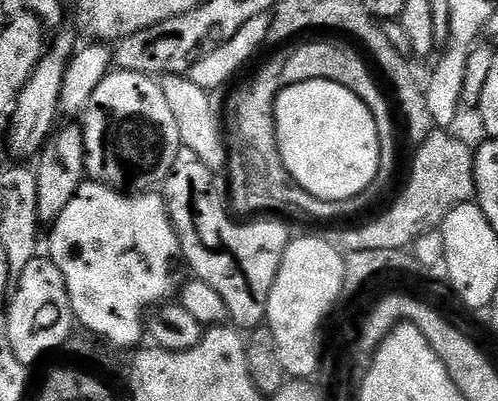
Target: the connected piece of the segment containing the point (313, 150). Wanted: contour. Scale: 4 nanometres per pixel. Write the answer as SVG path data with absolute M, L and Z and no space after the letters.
M306 80L302 84L285 86L276 101L276 135L278 148L289 174L306 192L324 201L350 200L370 188L378 176L380 137L378 124L366 108L363 98L354 96L350 88L330 80Z

